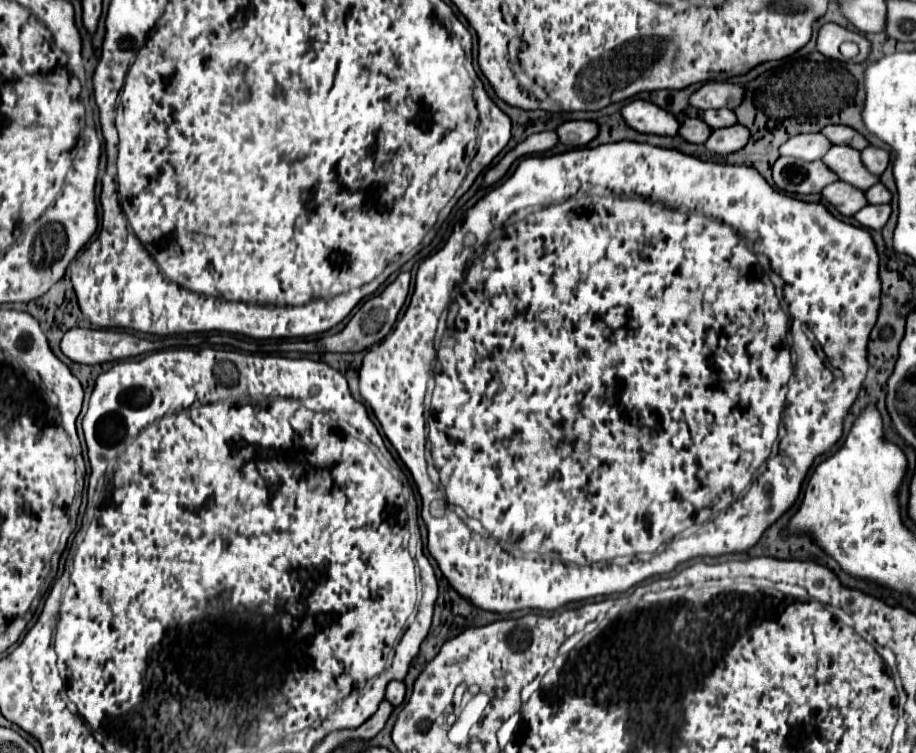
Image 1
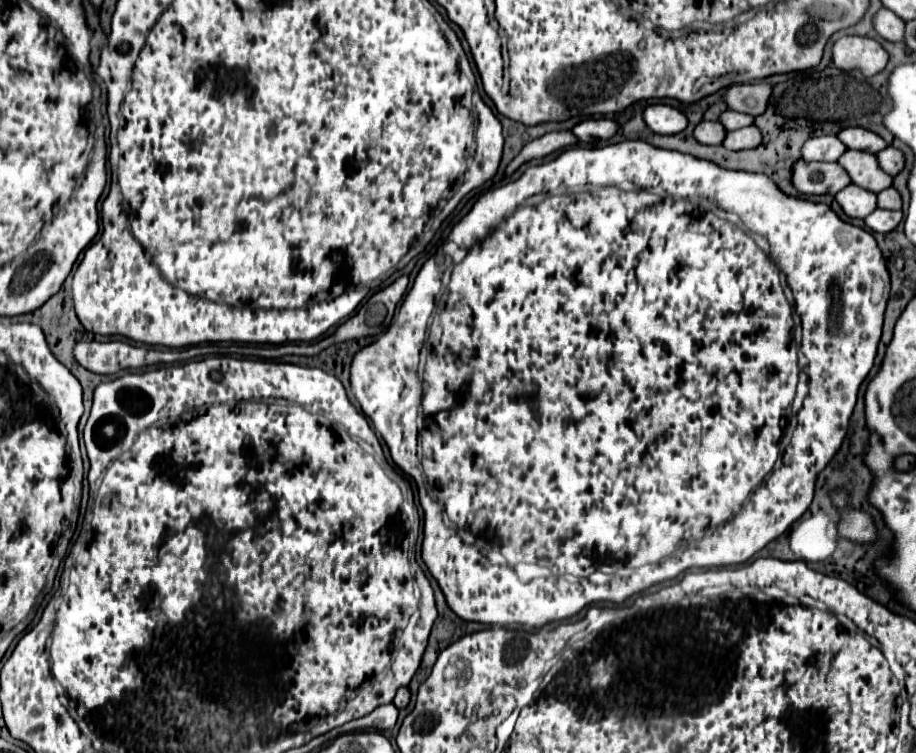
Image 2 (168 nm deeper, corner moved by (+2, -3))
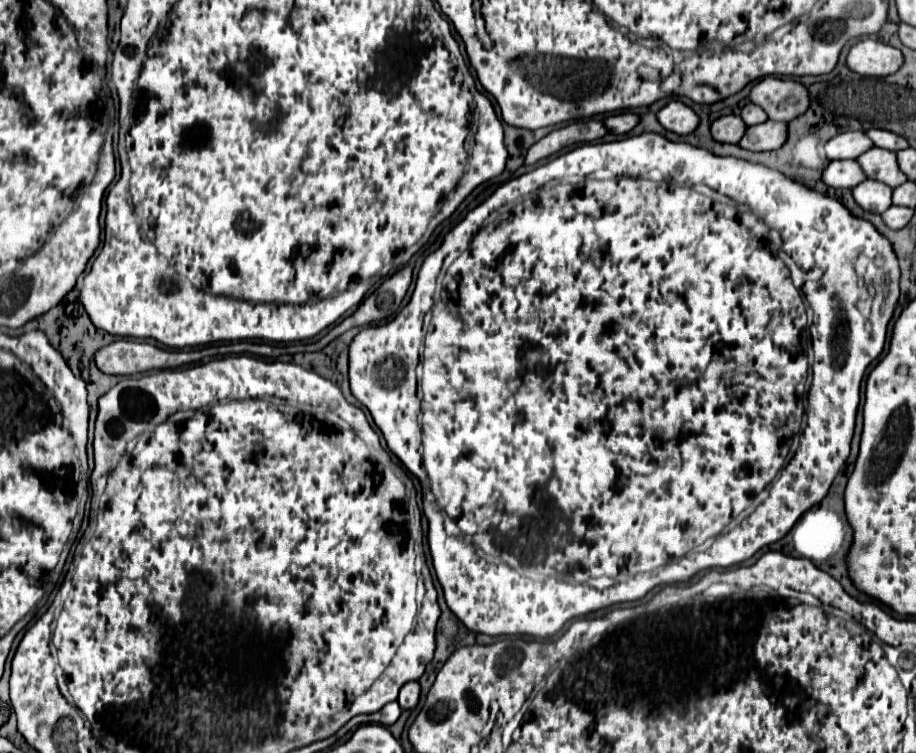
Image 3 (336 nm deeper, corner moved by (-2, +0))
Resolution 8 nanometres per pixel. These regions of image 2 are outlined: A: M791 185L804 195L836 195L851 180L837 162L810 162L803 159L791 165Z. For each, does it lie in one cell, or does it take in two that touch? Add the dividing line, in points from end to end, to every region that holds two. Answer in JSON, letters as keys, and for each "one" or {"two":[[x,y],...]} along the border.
{"A":"one"}

